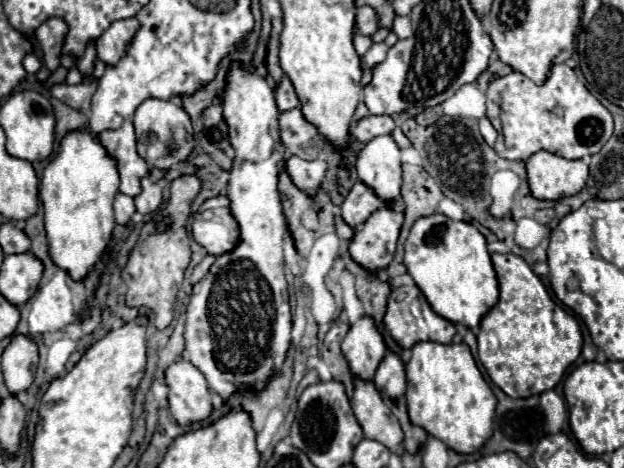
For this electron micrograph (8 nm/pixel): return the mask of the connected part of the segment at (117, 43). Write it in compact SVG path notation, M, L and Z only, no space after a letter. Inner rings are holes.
M126 18L126 20L116 20L108 30L104 30L104 34L96 40L96 50L98 50L98 58L106 64L116 64L116 60L120 60L120 56L124 54L124 48L128 44L128 40L132 40L132 36L136 34L138 28L138 20L136 18Z

